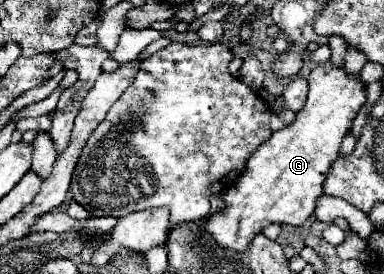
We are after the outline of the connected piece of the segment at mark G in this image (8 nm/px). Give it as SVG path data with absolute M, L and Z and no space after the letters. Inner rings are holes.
M330 62L318 64L310 72L308 82L308 98L304 108L296 112L294 122L274 132L248 158L240 180L220 194L224 208L204 220L204 230L208 230L220 248L244 252L254 236L272 222L304 224L312 216L316 200L324 194L324 174L332 160L336 160L346 130L366 102L366 92L360 78L348 76L344 68L336 68Z

